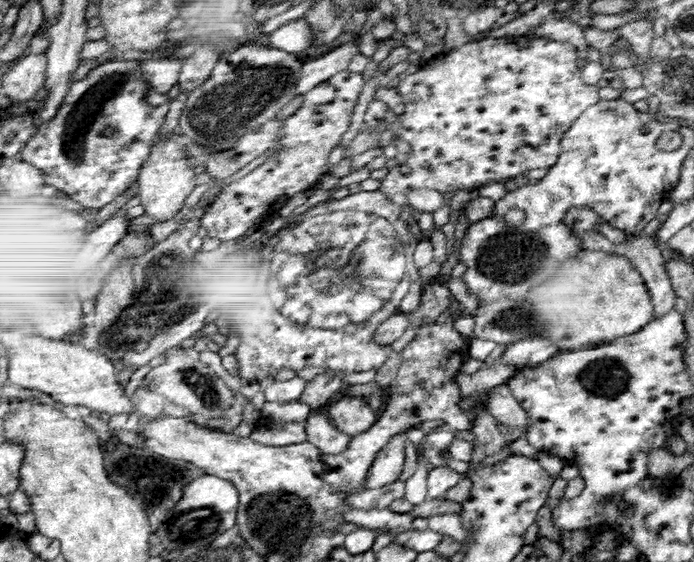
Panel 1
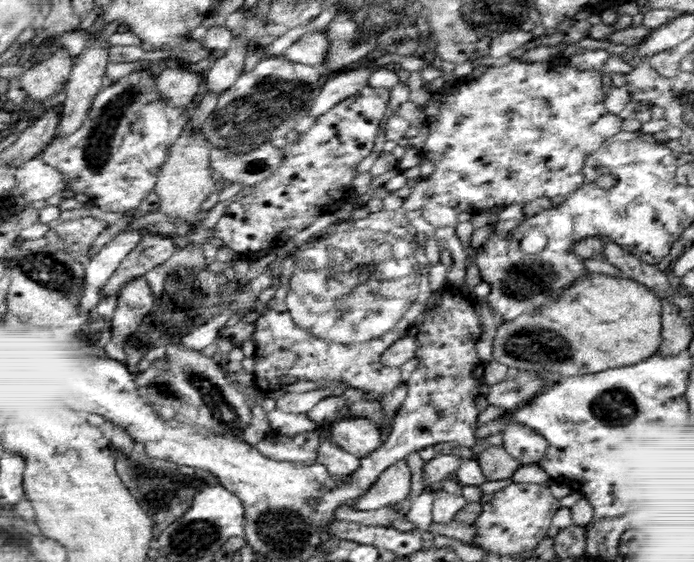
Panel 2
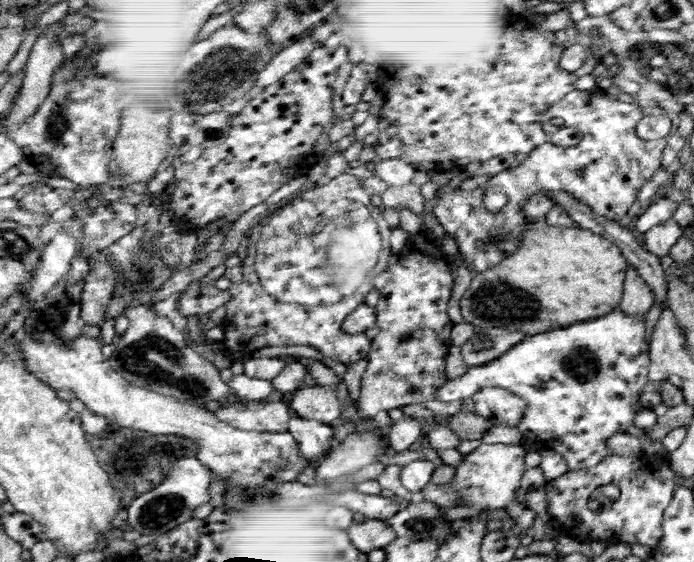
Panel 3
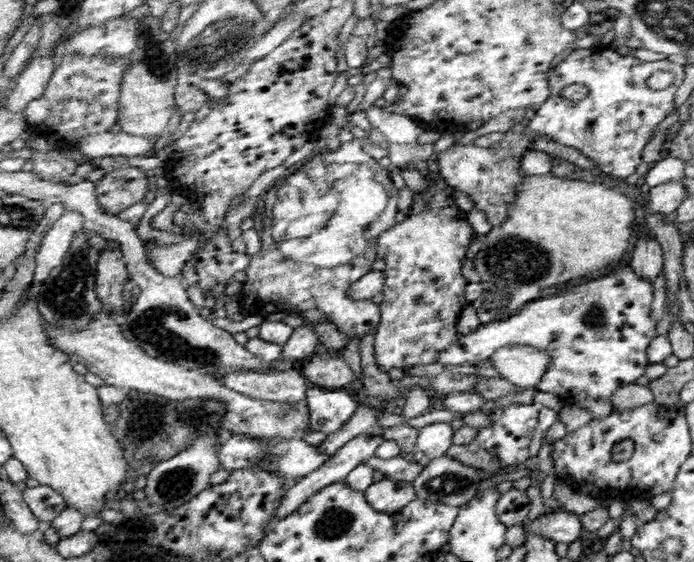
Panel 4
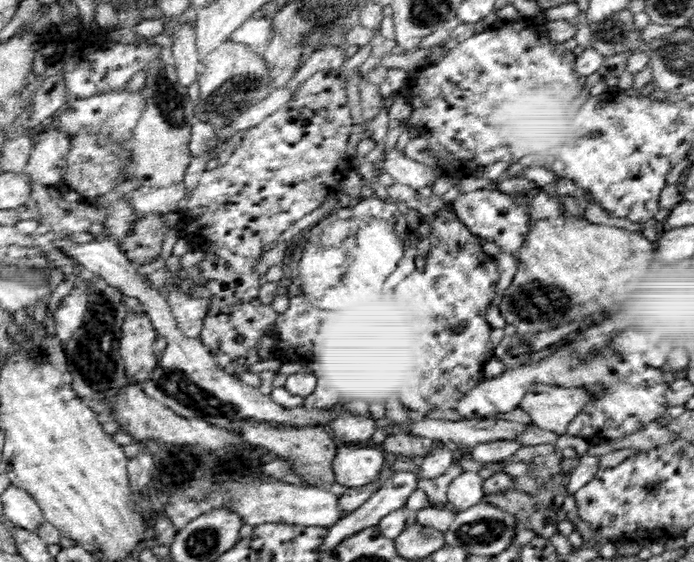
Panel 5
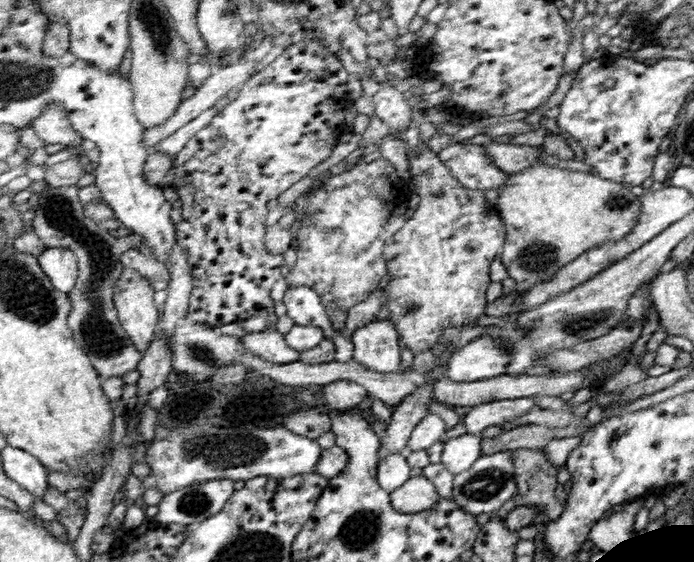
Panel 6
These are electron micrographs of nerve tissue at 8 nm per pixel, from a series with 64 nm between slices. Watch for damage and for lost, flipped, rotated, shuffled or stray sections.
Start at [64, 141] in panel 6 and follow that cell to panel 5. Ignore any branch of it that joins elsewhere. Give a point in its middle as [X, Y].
[47, 165]

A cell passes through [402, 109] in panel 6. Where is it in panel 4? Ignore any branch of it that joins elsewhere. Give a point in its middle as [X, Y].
[397, 130]

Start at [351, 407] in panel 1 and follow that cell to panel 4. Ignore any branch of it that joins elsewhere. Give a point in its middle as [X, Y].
[330, 370]

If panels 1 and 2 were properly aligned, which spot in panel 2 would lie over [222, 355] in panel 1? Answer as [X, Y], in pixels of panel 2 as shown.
[234, 366]

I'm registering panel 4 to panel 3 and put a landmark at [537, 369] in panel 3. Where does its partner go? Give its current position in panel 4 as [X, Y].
[551, 326]

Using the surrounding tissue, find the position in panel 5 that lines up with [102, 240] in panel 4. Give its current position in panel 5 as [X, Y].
[124, 297]

